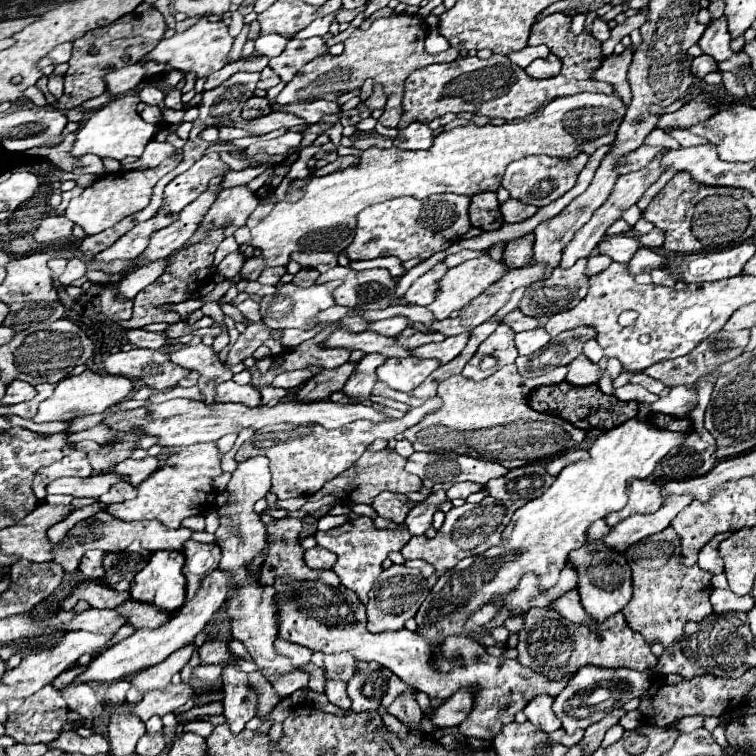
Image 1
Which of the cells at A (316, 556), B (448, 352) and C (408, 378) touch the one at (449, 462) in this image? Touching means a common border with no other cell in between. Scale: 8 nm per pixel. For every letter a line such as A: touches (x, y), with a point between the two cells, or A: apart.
A: apart
B: apart
C: apart

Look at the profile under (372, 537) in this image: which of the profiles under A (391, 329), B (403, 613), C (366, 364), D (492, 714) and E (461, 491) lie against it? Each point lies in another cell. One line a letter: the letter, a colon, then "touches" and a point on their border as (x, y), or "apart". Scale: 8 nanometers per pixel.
A: apart
B: touches (372, 587)
C: apart
D: touches (348, 587)
E: apart

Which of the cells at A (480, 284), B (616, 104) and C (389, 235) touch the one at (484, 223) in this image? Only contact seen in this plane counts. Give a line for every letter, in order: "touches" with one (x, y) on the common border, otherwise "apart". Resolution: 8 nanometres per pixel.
A: apart
B: touches (483, 191)
C: touches (467, 212)

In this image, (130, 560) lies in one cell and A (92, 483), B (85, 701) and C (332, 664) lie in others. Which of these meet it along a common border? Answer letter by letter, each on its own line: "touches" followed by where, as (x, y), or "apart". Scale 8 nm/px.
A: apart
B: apart
C: apart

